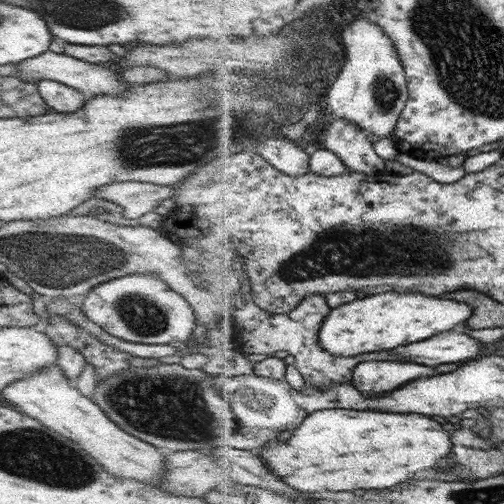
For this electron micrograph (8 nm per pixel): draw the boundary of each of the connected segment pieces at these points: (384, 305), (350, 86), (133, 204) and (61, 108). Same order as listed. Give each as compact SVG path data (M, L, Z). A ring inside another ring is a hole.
M386 292L380 296L368 296L364 300L355 300L344 304L342 308L326 317L321 330L321 345L338 356L358 356L363 352L392 350L434 338L442 332L454 330L456 326L466 326L473 308L467 302L434 298L422 292Z
M358 15L340 40L346 44L346 62L329 92L330 110L344 121L370 130L380 138L394 138L400 118L411 99L407 69L395 40L383 27Z
M113 182L99 188L94 197L104 198L124 209L123 218L128 223L139 219L173 196L174 186L155 185L151 182Z
M41 79L37 83L37 88L42 99L54 112L78 112L86 104L86 95L56 80Z

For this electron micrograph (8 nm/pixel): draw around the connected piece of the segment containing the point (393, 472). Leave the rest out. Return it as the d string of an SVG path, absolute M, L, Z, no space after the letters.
M328 409L312 413L291 439L263 446L261 455L278 476L304 492L396 488L452 454L453 436L444 426L422 413Z

